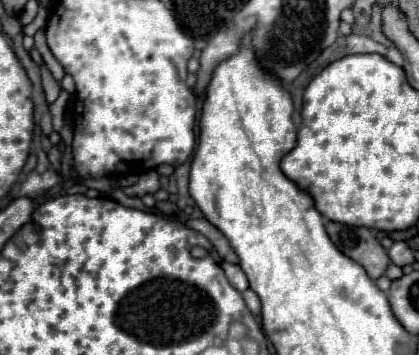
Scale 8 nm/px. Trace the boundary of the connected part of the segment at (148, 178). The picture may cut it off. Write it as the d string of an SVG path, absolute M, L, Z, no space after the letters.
M149 170L141 174L139 182L131 188L127 188L127 194L131 196L145 196L145 194L155 194L159 190L159 174L155 170Z

